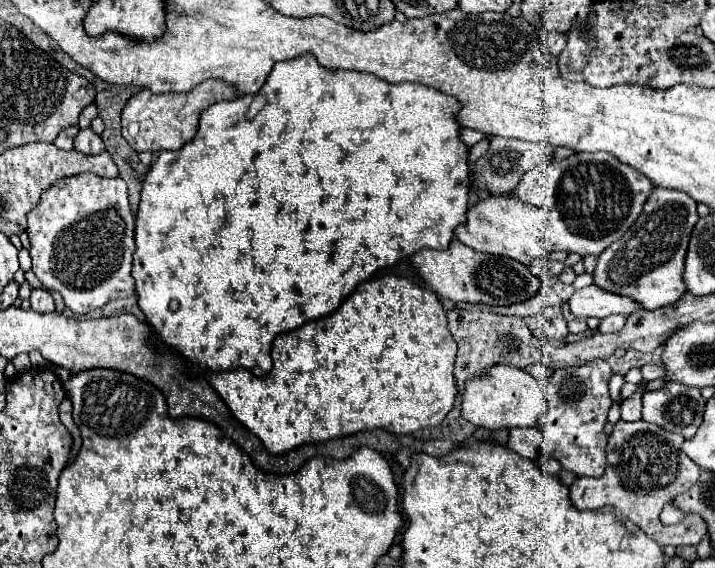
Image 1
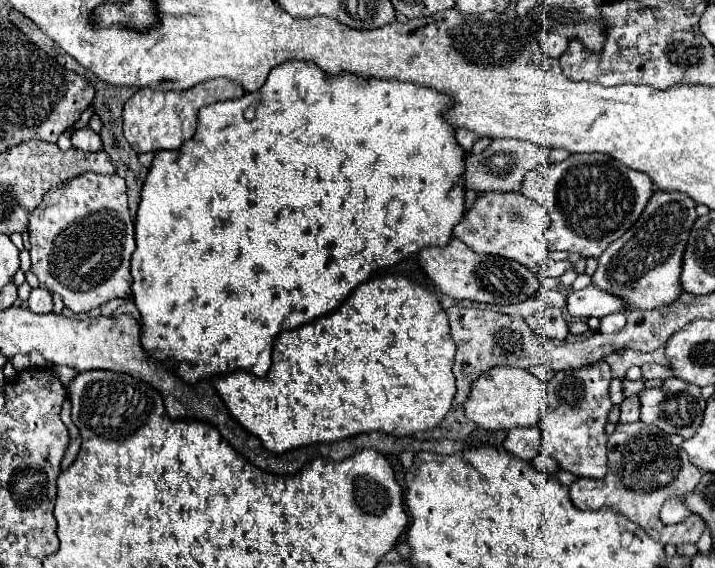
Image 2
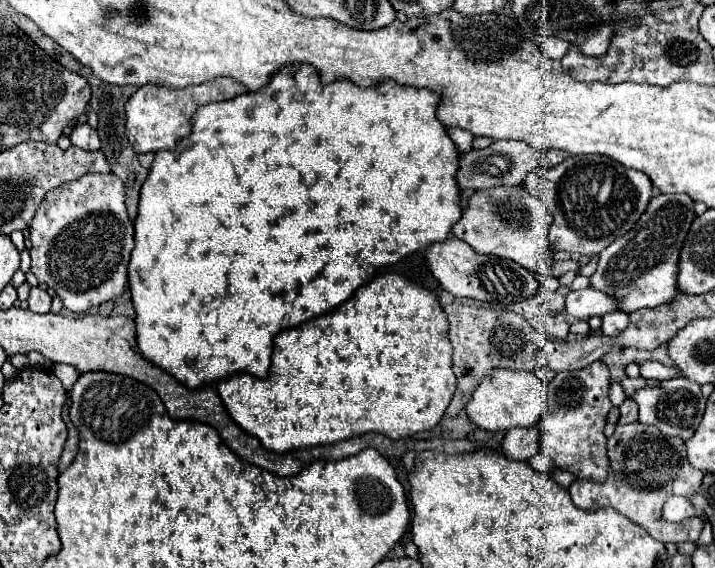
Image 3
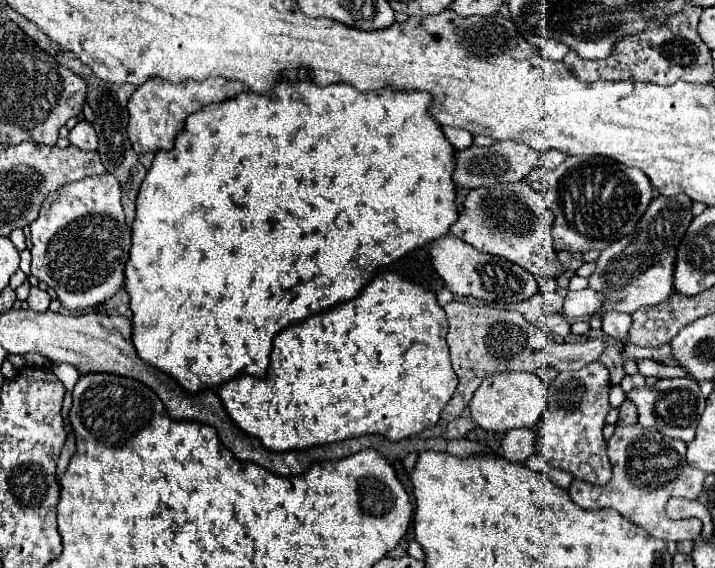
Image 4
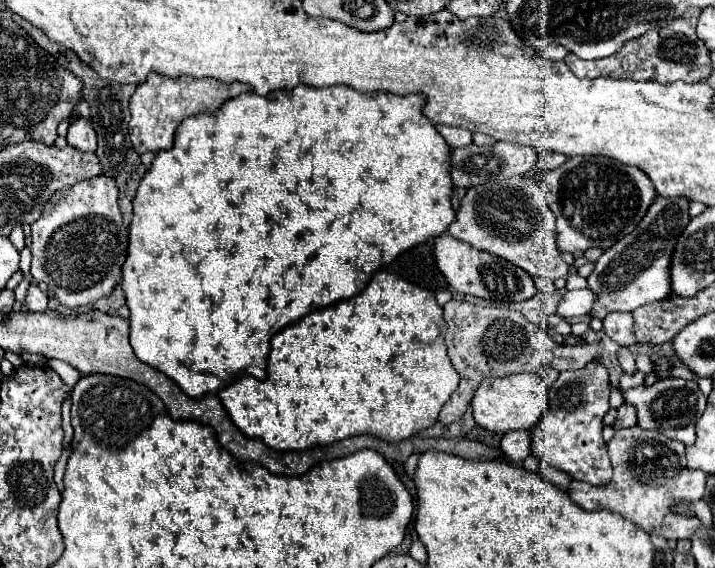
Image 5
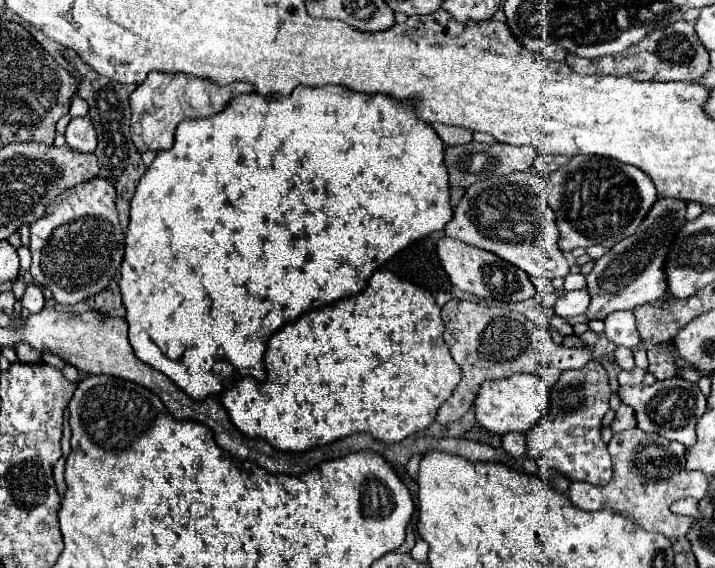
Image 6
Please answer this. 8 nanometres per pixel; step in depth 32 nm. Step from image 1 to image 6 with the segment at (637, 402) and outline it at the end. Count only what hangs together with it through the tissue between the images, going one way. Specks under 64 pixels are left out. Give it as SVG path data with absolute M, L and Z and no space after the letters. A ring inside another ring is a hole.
M622 404L618 410L616 410L616 418L612 422L612 430L614 432L620 432L620 430L630 430L636 426L636 416L632 412L632 408L628 408L626 404Z

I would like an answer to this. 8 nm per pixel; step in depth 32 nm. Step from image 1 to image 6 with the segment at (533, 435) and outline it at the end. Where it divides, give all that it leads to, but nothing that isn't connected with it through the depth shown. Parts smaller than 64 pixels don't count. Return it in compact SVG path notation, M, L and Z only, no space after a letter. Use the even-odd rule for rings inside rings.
M510 432L506 436L502 436L502 448L514 458L514 460L522 460L524 452L526 452L526 440L522 432Z

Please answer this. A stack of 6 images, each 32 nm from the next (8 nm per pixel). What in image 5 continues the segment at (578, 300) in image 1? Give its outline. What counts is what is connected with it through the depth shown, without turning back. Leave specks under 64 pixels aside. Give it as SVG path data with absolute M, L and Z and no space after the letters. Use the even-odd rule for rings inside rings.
M590 288L584 290L572 290L566 292L556 314L564 316L564 318L572 318L572 316L588 316L592 312L592 306L596 302L596 296L590 292Z

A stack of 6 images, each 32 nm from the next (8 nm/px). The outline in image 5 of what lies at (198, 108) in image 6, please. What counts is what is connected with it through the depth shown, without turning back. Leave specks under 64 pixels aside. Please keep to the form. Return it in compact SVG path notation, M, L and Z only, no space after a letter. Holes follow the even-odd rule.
M150 74L144 84L136 88L136 92L130 96L130 140L138 154L144 152L158 152L158 150L170 150L174 146L174 134L182 120L188 116L194 116L198 112L210 112L216 110L222 102L236 98L242 92L250 92L248 84L232 82L224 84L220 80L196 80L190 76L182 76L180 80L164 78L160 74Z

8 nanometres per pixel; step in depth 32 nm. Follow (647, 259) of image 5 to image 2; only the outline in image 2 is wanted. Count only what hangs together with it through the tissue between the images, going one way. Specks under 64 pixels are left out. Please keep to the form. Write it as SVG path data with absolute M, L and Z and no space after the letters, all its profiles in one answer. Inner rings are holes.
M656 190L636 224L600 254L592 282L614 296L628 300L632 308L654 310L672 304L684 292L680 288L682 256L696 218L696 202L690 196Z

